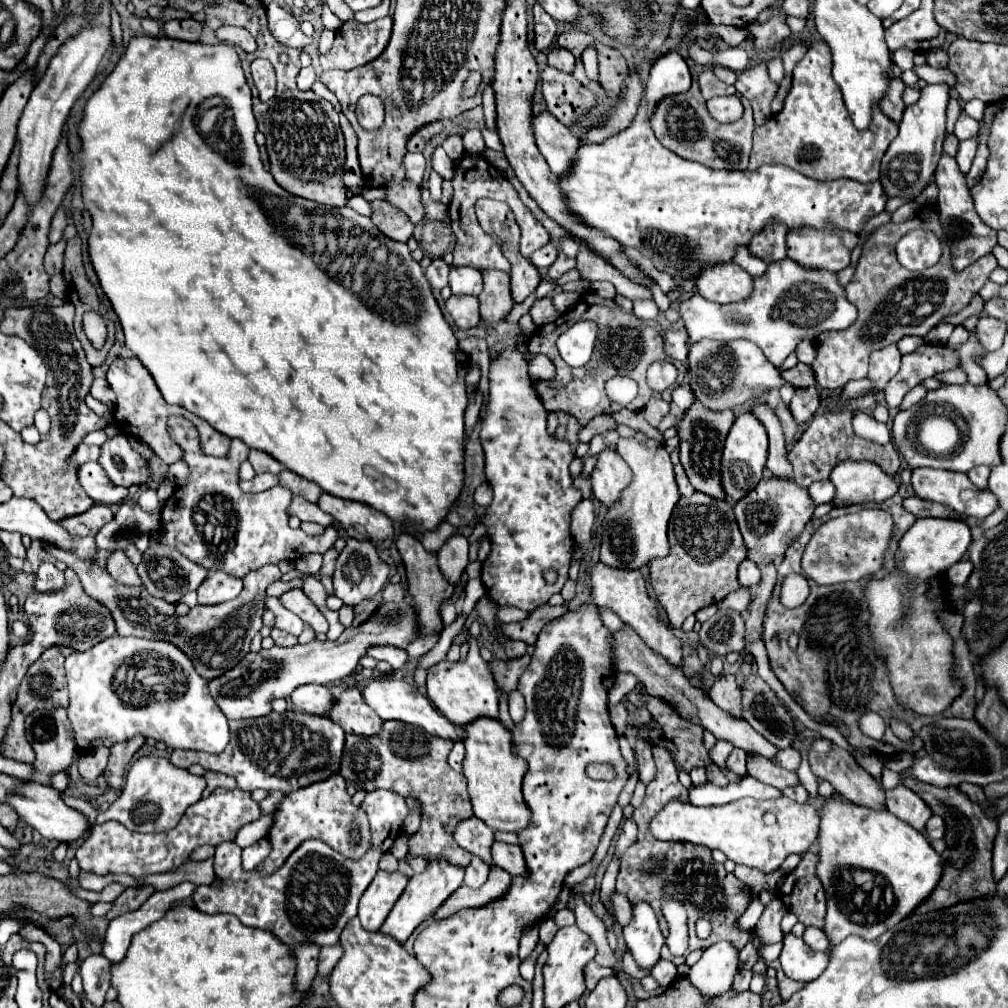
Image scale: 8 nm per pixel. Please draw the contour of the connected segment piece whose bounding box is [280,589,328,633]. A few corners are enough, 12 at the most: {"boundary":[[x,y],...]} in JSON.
{"boundary":[[302,589],[286,591],[280,601],[310,623],[316,633],[328,631],[328,621]]}

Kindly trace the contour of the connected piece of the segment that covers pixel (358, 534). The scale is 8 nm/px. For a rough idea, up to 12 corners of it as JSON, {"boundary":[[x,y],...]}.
{"boundary":[[322,493],[318,507],[350,537],[384,541],[392,521],[370,505]]}

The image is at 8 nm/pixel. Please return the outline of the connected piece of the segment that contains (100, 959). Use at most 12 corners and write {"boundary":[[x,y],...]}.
{"boundary":[[88,955],[80,965],[86,999],[102,1007],[110,961]]}

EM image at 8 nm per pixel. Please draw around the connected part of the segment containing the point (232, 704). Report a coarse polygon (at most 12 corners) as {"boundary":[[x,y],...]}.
{"boundary":[[382,603],[336,641],[248,653],[210,681],[228,719],[264,717],[306,683],[350,675],[370,645],[404,649],[416,609]]}

